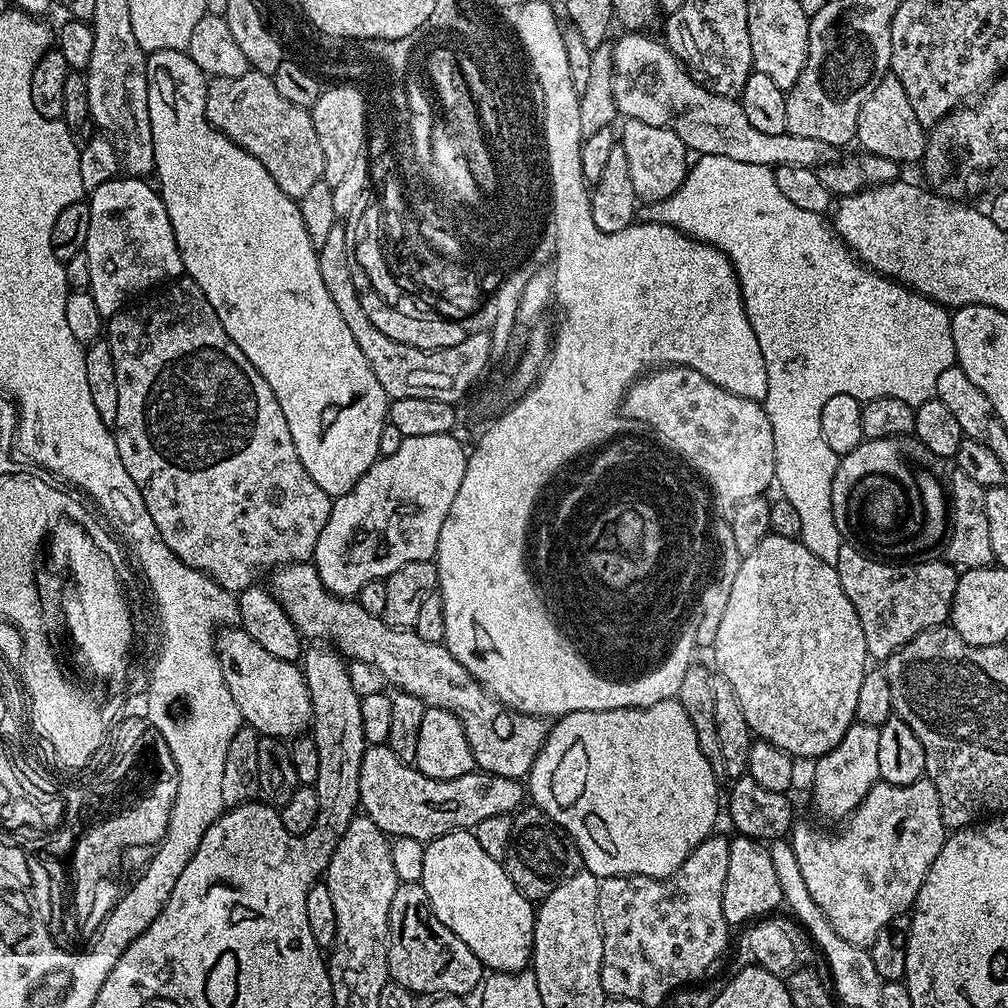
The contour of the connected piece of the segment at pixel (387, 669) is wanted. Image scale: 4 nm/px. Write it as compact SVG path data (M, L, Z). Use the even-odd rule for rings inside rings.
M305 562L302 564L281 564L271 573L272 576L266 581L266 587L272 597L282 606L282 610L294 622L294 626L300 631L301 637L308 642L323 642L331 646L349 661L361 660L374 666L384 675L385 681L393 689L414 694L421 702L430 708L441 708L452 712L458 722L462 722L462 730L466 734L466 742L470 742L470 750L474 754L476 768L481 772L498 774L502 778L523 781L528 771L534 766L534 760L542 750L544 740L548 737L549 725L539 716L531 716L528 712L516 712L513 708L507 708L501 700L491 696L450 654L450 650L443 644L434 642L422 642L414 630L407 628L391 628L389 624L379 616L366 614L362 606L355 599L341 598L334 595L318 578L318 570L315 563Z

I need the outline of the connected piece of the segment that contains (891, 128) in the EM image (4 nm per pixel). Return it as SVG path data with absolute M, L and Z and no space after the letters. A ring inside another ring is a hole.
M891 74L884 76L882 82L866 98L862 110L858 114L858 124L855 139L864 147L865 153L890 158L901 166L907 164L919 165L924 159L926 130L914 118L914 109L910 107L910 98L906 98L906 90L902 90L902 82Z

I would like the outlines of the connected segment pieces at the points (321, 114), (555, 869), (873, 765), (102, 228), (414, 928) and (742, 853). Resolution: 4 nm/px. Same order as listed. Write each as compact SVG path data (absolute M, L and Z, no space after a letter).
M359 87L328 88L321 91L318 102L312 107L314 130L318 130L318 143L322 145L324 159L324 179L327 184L342 182L342 178L358 157L365 155L368 139L369 105L366 96L359 92Z
M535 806L525 807L512 816L512 845L502 863L514 886L518 886L521 894L533 902L546 899L562 886L562 882L566 882L566 878L574 878L574 874L582 870L578 846L563 828Z
M853 722L850 730L846 730L846 734L842 734L842 742L838 742L838 746L834 746L834 750L830 750L825 756L819 757L815 761L816 769L812 772L812 804L822 819L837 820L837 822L847 820L853 810L862 802L862 798L866 798L868 791L880 780L880 771L878 770L879 733L879 728Z
M120 174L91 189L87 201L90 210L90 230L84 243L84 253L90 262L87 291L94 298L94 306L98 306L98 314L105 318L120 311L133 298L177 279L184 272L166 206L159 191L148 183L144 178Z
M419 882L400 883L394 894L394 906L390 908L388 975L391 983L401 984L414 994L436 992L432 994L468 998L483 984L486 969L454 930L446 930L446 926L438 922L438 914L434 914L424 887Z
M733 835L728 841L730 862L726 869L726 886L722 886L722 914L726 914L729 925L747 925L769 914L783 905L782 886L778 886L778 874L774 870L772 854L767 843L751 840L748 836Z

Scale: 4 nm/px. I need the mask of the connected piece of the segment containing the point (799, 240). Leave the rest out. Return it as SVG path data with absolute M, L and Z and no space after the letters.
M718 154L700 156L689 167L688 177L684 184L670 198L660 200L657 204L641 207L638 212L639 219L646 224L669 224L685 236L691 236L693 240L699 240L705 244L713 244L732 263L732 269L736 272L736 280L740 284L740 293L744 299L744 309L750 318L750 326L754 326L754 338L758 338L758 350L762 350L762 358L766 358L766 398L762 401L766 414L770 418L770 430L774 430L774 458L776 459L775 483L780 484L779 495L794 506L798 513L798 519L802 522L802 530L798 537L800 543L810 550L822 562L835 565L838 562L838 550L842 543L842 537L838 526L834 522L834 510L832 509L832 483L834 482L834 464L830 459L830 453L824 446L822 438L822 406L826 406L826 398L834 398L834 394L848 394L852 398L858 398L861 402L867 402L878 397L894 397L899 401L915 408L922 402L935 397L938 376L948 368L955 365L956 351L954 350L953 330L951 315L942 304L934 304L925 300L918 293L911 291L902 284L890 280L886 276L873 272L871 268L860 263L852 255L843 240L836 235L833 227L824 221L825 217L818 212L801 210L794 206L790 198L778 190L776 173L772 168L758 166L750 162L734 162L734 158L722 158Z

